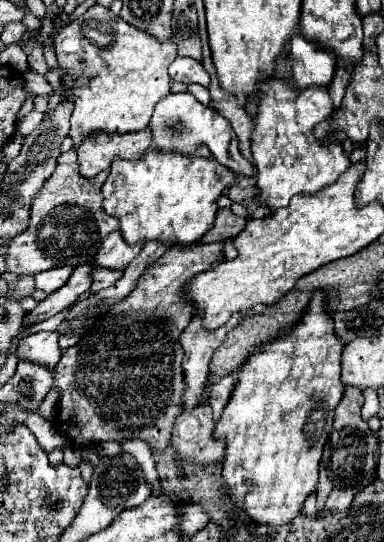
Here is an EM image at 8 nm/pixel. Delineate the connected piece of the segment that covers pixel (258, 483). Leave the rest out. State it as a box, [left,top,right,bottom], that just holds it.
[213,299,345,525]

